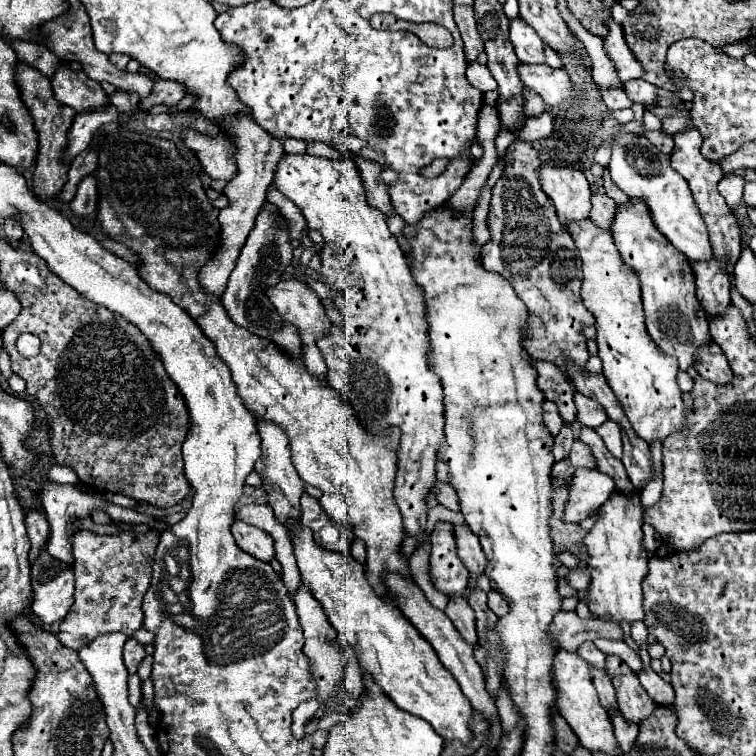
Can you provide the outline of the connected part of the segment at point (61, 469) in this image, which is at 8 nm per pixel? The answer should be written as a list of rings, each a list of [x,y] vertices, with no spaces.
[[[54,464],[48,472],[48,478],[52,482],[64,482],[64,484],[72,484],[72,482],[78,482],[76,478],[76,472],[72,468],[66,468],[66,466],[60,466],[60,464]]]

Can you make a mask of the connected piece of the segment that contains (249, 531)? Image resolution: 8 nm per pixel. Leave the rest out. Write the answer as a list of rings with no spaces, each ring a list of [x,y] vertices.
[[[234,520],[232,524],[232,534],[236,544],[246,550],[248,554],[256,556],[262,562],[270,562],[274,558],[274,540],[270,534],[266,534],[264,530],[246,524],[242,520]]]

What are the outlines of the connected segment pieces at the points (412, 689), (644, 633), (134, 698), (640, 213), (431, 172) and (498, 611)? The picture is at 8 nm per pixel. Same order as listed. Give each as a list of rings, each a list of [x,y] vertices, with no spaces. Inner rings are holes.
[[[300,526],[294,538],[294,556],[302,580],[322,604],[330,626],[338,632],[338,642],[354,648],[362,676],[370,676],[398,708],[430,722],[444,740],[470,744],[474,740],[470,730],[474,710],[452,674],[440,666],[430,642],[408,622],[408,618],[404,618],[398,606],[376,596],[360,562],[352,556],[320,548],[314,542],[312,530],[306,526]]]
[[[636,622],[636,626],[632,626],[632,638],[638,642],[640,648],[648,650],[650,642],[648,642],[648,630],[644,626],[644,622]]]
[[[137,674],[128,677],[129,702],[138,710],[142,698],[141,680]]]
[[[634,200],[630,206],[618,206],[612,236],[622,260],[636,272],[642,286],[642,302],[646,314],[646,328],[656,346],[674,356],[680,364],[680,370],[696,366],[698,348],[710,342],[708,322],[700,314],[700,302],[696,298],[694,274],[688,260],[656,230],[646,204]]]
[[[438,158],[430,164],[430,166],[427,166],[422,170],[422,175],[426,177],[432,177],[432,176],[437,176],[438,174],[441,174],[446,166],[448,165],[448,160],[445,158]]]
[[[490,590],[488,592],[488,608],[496,614],[496,616],[504,616],[508,612],[508,602],[502,598],[502,594]]]

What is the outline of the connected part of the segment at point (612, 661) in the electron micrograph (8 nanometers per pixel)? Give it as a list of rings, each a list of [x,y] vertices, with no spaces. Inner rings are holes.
[[[608,656],[606,668],[616,688],[620,714],[634,724],[640,724],[644,718],[650,718],[650,714],[658,708],[658,704],[642,688],[638,676],[628,666],[624,666],[624,662],[620,662],[620,658],[616,656]]]

